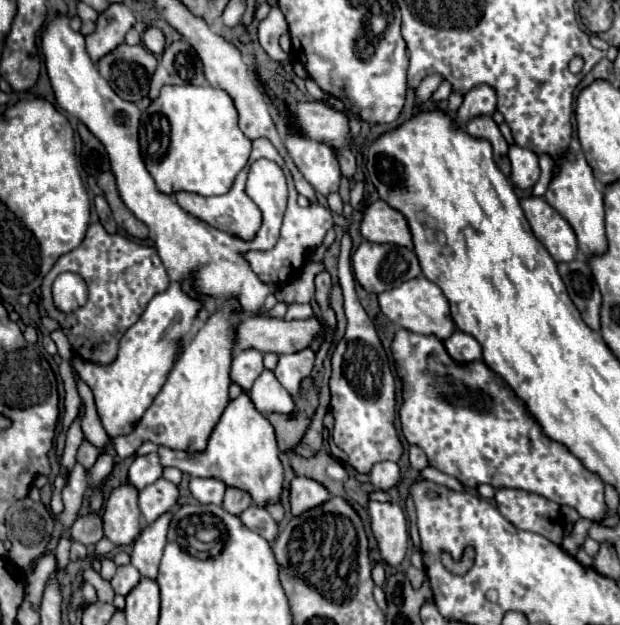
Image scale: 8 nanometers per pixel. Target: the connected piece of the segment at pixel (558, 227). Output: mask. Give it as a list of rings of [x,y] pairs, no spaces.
[[[526,197],[520,205],[536,239],[546,247],[556,263],[572,261],[578,255],[576,235],[556,209],[552,209],[542,197]]]

